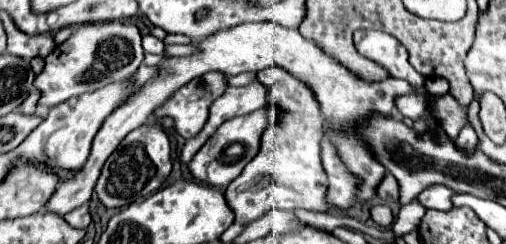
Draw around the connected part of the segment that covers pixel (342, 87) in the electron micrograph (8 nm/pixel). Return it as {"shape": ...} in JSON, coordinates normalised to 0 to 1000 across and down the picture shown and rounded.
{"shape":[[[510,90],[510,98],[474,98],[466,115],[435,123],[419,148],[403,156],[395,172],[395,213],[383,230],[324,238],[316,311],[304,336],[285,344],[277,361],[277,377],[269,377],[269,393],[261,393],[261,410],[253,410],[253,426],[245,426],[245,443],[233,443],[229,459],[221,459],[221,475],[213,475],[213,492],[206,500],[206,516],[198,525],[198,541],[182,590],[178,648],[170,656],[162,697],[154,697],[142,730],[126,738],[111,770],[107,803],[91,836],[91,861],[130,885],[146,852],[170,836],[182,811],[182,787],[186,787],[186,762],[194,746],[206,664],[233,607],[233,590],[245,574],[245,557],[257,549],[261,533],[269,533],[273,516],[296,500],[296,484],[304,475],[304,451],[312,434],[320,434],[372,328],[399,311],[403,295],[415,295],[415,287],[431,287],[431,295],[443,295],[447,311],[462,311],[462,303],[478,303],[478,295],[514,295],[530,270],[561,270],[561,287],[577,295],[581,311],[593,311],[593,328],[601,328],[625,377],[625,410],[632,410],[632,451],[644,484],[644,525],[648,525],[644,549],[648,549],[652,582],[668,607],[680,672],[704,721],[711,721],[719,738],[708,820],[711,820],[711,803],[735,820],[739,770],[759,730],[763,697],[751,664],[735,656],[735,631],[727,623],[727,607],[719,607],[719,574],[711,574],[700,516],[719,475],[727,475],[735,451],[775,475],[779,467],[775,393],[814,385],[814,352],[802,328],[787,328],[787,320],[767,320],[759,336],[739,336],[739,344],[711,336],[680,270],[672,270],[668,246],[640,230],[640,213],[632,213],[632,197],[625,180],[617,180],[617,164],[605,164],[601,148],[593,148],[589,123],[573,123],[553,98],[538,98],[538,90]]]}

